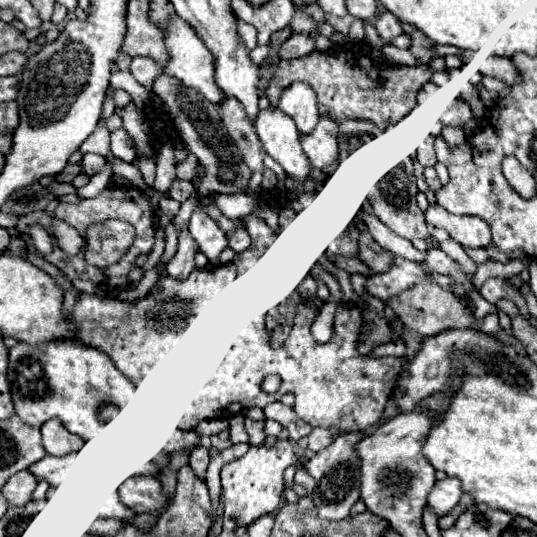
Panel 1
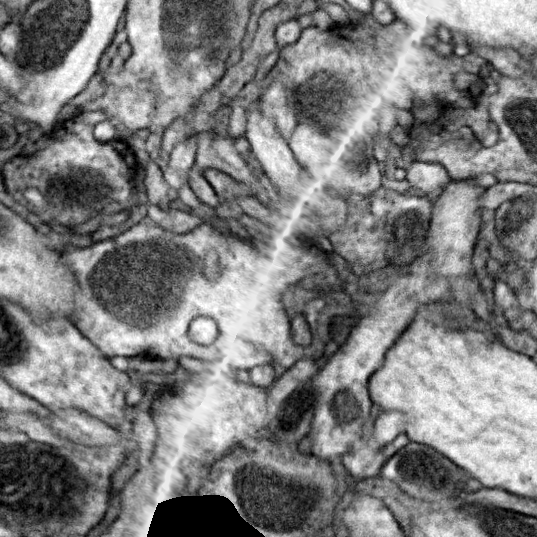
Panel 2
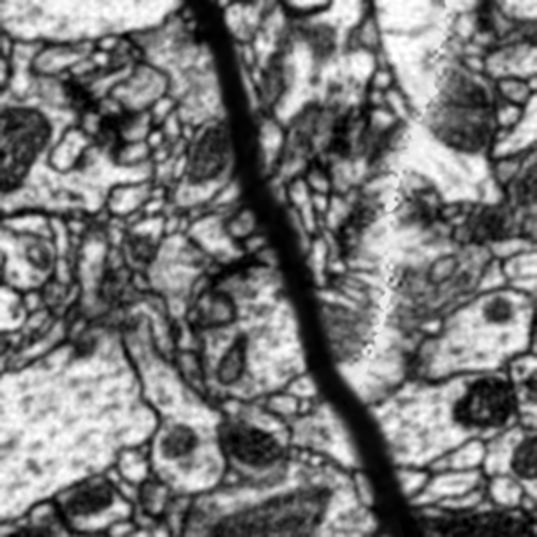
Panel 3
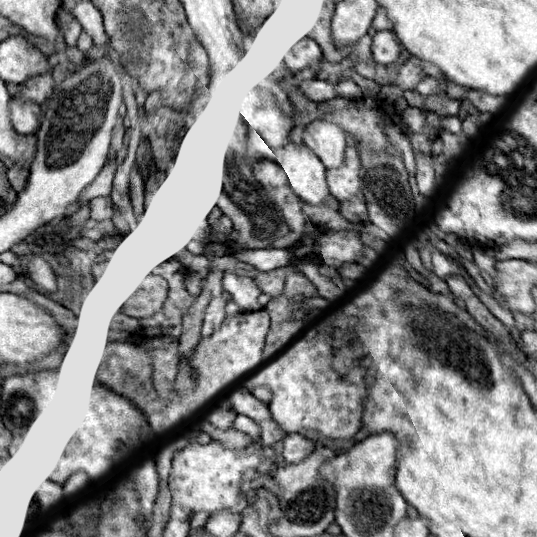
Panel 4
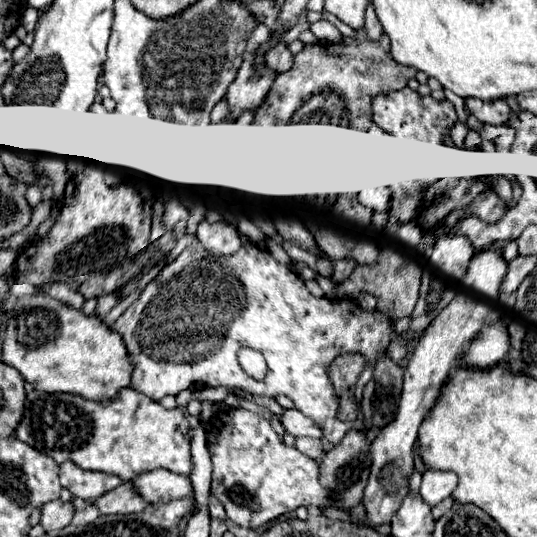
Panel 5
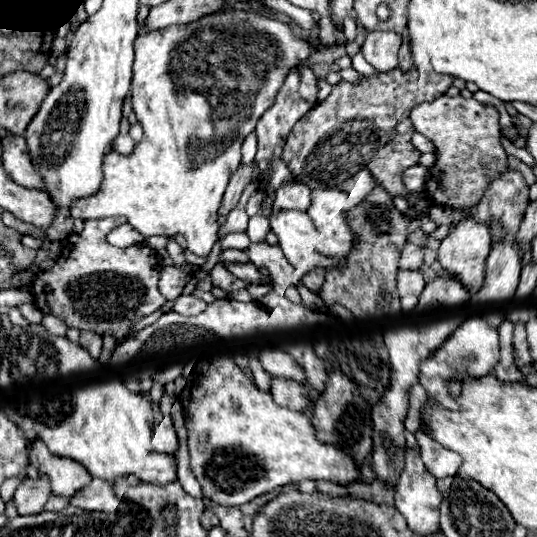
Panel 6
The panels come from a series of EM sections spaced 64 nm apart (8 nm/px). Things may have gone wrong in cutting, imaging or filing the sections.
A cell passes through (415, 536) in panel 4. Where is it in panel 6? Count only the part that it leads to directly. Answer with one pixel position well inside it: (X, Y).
(441, 462)

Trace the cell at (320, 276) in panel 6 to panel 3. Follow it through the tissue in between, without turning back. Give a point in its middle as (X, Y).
(243, 228)

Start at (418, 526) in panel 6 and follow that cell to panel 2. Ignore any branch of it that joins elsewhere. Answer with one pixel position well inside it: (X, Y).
(364, 459)

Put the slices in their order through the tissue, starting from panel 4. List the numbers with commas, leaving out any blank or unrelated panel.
4, 1, 3, 2, 5, 6

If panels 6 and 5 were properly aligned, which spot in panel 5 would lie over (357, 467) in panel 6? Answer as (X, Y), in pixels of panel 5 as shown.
(354, 501)

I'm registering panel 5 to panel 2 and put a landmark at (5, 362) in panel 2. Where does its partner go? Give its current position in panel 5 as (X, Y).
(72, 444)

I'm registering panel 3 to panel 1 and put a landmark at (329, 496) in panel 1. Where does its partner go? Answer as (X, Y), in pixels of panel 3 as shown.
(272, 463)

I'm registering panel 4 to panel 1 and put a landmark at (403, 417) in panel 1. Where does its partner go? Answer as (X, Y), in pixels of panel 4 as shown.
(378, 436)

